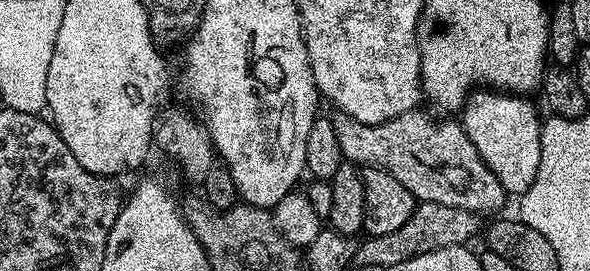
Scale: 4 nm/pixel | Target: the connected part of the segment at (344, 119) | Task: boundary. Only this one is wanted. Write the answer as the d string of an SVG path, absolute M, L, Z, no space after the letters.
M419 108L406 110L401 116L376 126L361 124L353 120L353 116L342 112L332 113L330 120L333 132L337 134L337 144L346 161L360 168L372 166L389 172L389 176L401 180L401 184L405 184L405 188L409 188L409 192L413 192L413 196L419 202L446 204L449 208L465 208L480 216L491 213L494 215L499 212L494 210L501 209L503 201L508 201L509 195L501 188L497 176L489 172L485 160L481 160L481 154L473 148L473 142L469 140L469 136L465 136L462 121L442 122L439 118L426 118L421 110Z

